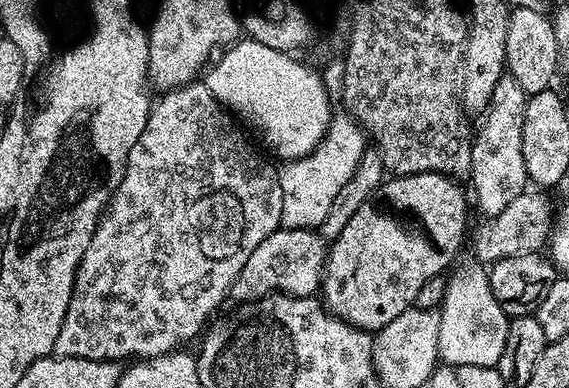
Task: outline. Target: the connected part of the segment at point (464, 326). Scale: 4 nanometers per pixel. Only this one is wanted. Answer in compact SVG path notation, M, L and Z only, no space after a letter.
M478 261L470 262L463 264L460 262L450 272L447 281L445 297L439 311L441 325L441 333L437 339L439 358L453 368L465 365L498 368L505 353L505 345L509 341L511 319L501 309L497 297L493 297L488 268Z

